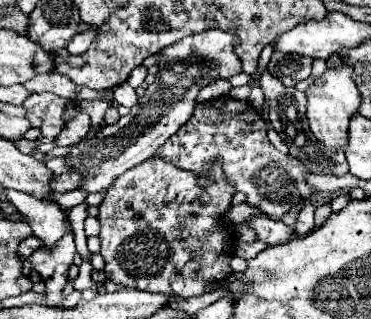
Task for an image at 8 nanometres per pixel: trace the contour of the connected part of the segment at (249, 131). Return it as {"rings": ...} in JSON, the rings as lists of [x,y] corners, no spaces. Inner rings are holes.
{"rings":[[[217,97],[199,103],[189,123],[185,123],[185,127],[181,127],[173,137],[169,137],[157,155],[181,169],[197,171],[197,175],[205,175],[209,167],[207,163],[211,163],[215,157],[221,157],[223,167],[227,169],[225,175],[229,183],[233,183],[237,191],[243,191],[247,195],[249,205],[261,209],[275,219],[287,213],[293,203],[309,199],[315,193],[305,183],[305,175],[309,171],[303,167],[303,163],[291,155],[277,151],[269,143],[263,117],[255,109],[251,109],[247,101],[235,101],[231,97]],[[235,167],[237,171],[231,171]],[[267,167],[269,175],[261,177],[259,173]]]}

